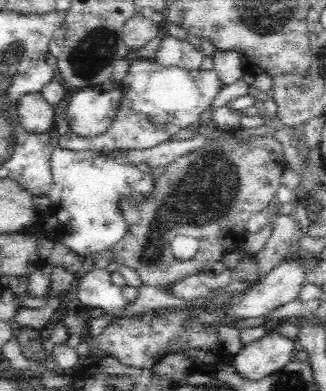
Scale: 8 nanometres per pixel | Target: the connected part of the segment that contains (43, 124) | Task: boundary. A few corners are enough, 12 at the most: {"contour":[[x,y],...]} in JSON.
{"contour":[[40,93],[17,101],[17,123],[47,135],[55,110]]}

